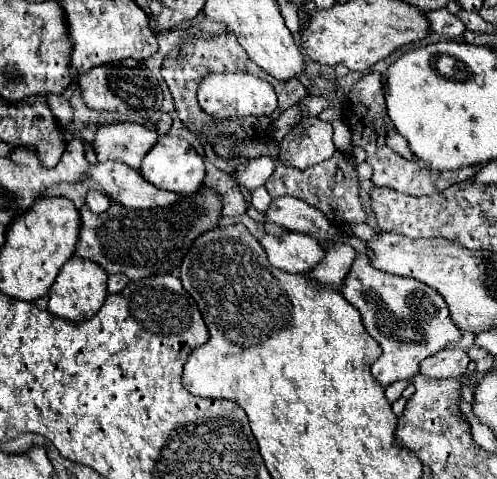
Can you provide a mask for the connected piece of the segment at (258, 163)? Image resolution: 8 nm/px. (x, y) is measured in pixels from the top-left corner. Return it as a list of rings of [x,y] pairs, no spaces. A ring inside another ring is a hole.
[[[271,156],[255,158],[247,164],[247,168],[237,170],[237,184],[245,186],[249,192],[257,186],[263,186],[267,178],[271,176],[271,170],[275,170],[275,160]]]

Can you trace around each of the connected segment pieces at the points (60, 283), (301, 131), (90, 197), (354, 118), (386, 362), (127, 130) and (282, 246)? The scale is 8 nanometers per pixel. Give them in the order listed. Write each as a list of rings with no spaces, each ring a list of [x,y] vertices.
[[[73,256],[69,262],[65,262],[65,266],[61,268],[53,286],[49,288],[49,312],[57,314],[59,318],[65,318],[69,322],[89,320],[103,306],[103,302],[107,298],[107,276],[109,274],[105,274],[99,268],[99,264]]]
[[[303,118],[281,142],[279,142],[279,162],[283,166],[291,166],[291,168],[299,168],[305,170],[309,166],[315,166],[323,160],[327,160],[337,148],[331,140],[333,136],[333,128],[331,122],[323,122],[321,118]]]
[[[91,188],[91,190],[87,192],[87,206],[89,206],[93,212],[101,214],[101,212],[105,212],[105,208],[109,206],[109,198],[107,198],[101,190]]]
[[[373,72],[363,76],[361,80],[357,80],[349,92],[349,104],[351,104],[351,116],[347,118],[349,130],[351,130],[351,142],[353,146],[361,146],[367,152],[367,164],[373,168],[373,176],[371,182],[375,186],[387,186],[393,188],[397,192],[403,194],[411,194],[411,196],[423,196],[423,194],[437,194],[443,192],[445,188],[467,180],[471,176],[475,176],[479,172],[481,166],[465,166],[461,170],[425,170],[421,168],[417,162],[409,162],[405,158],[401,158],[397,152],[393,152],[387,144],[385,144],[385,136],[387,136],[387,126],[383,122],[383,116],[387,112],[385,108],[385,100],[383,100],[383,90],[381,90],[381,74]]]
[[[357,254],[341,292],[345,300],[361,312],[367,332],[383,348],[381,358],[371,368],[373,376],[383,386],[413,378],[421,360],[459,342],[461,338],[461,330],[451,322],[449,308],[437,290],[415,278],[375,270],[365,254]]]
[[[133,122],[103,124],[95,134],[95,154],[99,162],[123,160],[131,168],[141,168],[141,160],[153,148],[159,134]]]
[[[285,232],[279,238],[265,234],[259,242],[265,248],[269,262],[285,272],[303,274],[319,264],[325,254],[315,238],[299,232]]]

